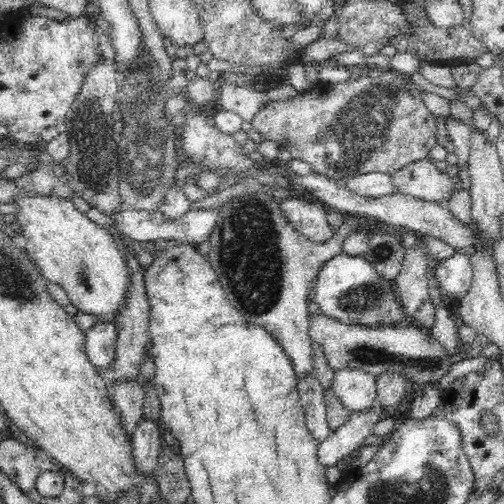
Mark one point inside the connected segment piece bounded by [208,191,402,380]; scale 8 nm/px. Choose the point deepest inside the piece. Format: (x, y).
(267, 269)

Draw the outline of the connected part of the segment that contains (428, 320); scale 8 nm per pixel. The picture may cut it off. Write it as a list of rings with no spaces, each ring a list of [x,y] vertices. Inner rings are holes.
[[[415,231],[414,235],[418,245],[405,253],[400,274],[394,279],[394,292],[399,306],[406,315],[418,319],[421,326],[432,328],[436,309],[428,292],[426,256],[429,254],[425,244],[421,242],[424,235]]]

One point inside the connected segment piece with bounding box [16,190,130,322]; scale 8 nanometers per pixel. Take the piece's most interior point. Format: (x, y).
(79, 255)

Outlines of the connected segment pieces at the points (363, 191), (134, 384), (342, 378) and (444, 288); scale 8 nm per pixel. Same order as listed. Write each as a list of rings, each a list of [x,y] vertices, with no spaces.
[[[368,173],[354,175],[340,180],[341,186],[352,193],[366,198],[378,198],[384,195],[398,193],[391,179],[392,174]]]
[[[113,380],[112,384],[116,409],[122,413],[126,434],[129,434],[132,439],[133,430],[143,417],[143,402],[146,392],[137,380],[122,380],[122,382]]]
[[[354,367],[335,372],[331,389],[350,412],[367,409],[377,400],[377,378]]]
[[[456,252],[454,256],[440,262],[436,275],[441,291],[447,295],[447,299],[461,301],[469,294],[473,284],[471,256]]]

